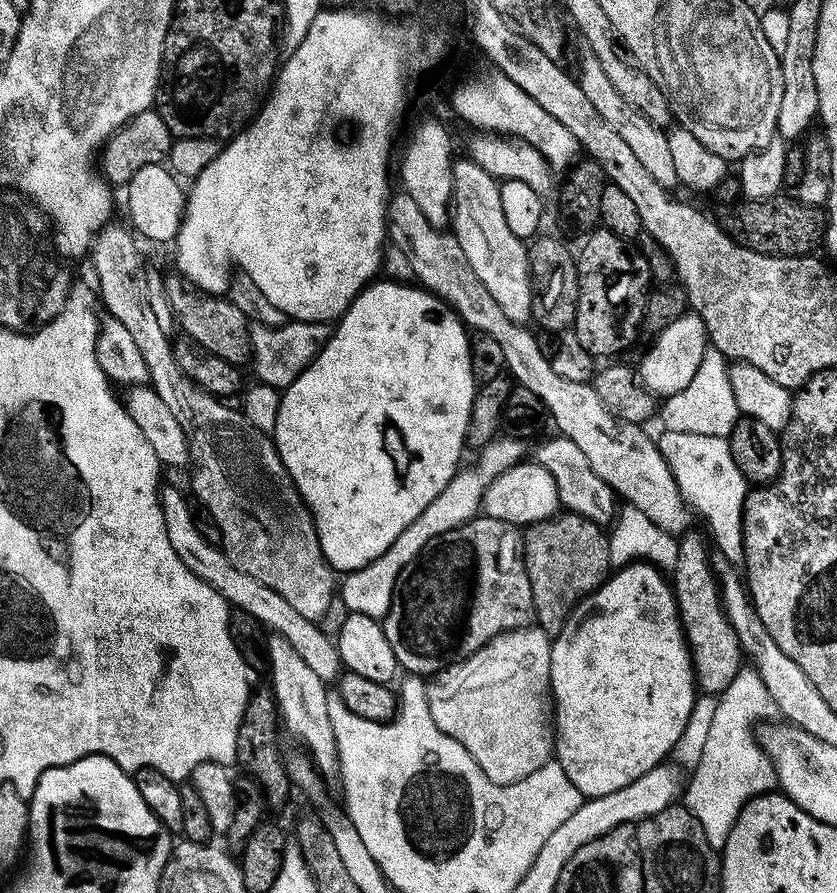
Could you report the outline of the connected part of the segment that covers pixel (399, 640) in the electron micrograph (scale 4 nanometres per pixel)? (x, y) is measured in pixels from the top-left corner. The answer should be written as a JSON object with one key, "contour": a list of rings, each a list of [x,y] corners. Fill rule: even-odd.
{"contour":[[[480,514],[428,542],[427,546],[420,551],[418,556],[404,566],[395,582],[390,608],[382,619],[381,624],[383,626],[383,632],[386,634],[386,640],[393,647],[397,665],[409,675],[426,678],[438,674],[454,664],[459,664],[467,657],[473,656],[482,646],[488,644],[489,641],[504,632],[512,632],[515,629],[531,627],[535,623],[535,619],[536,611],[534,610],[533,594],[531,593],[530,580],[526,577],[524,566],[521,529],[510,522],[502,522],[498,518],[490,518],[489,516]]]}

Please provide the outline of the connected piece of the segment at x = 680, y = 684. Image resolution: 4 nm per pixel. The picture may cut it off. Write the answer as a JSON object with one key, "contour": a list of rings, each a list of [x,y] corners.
{"contour":[[[633,562],[624,567],[617,567],[596,591],[585,596],[572,609],[567,622],[559,632],[555,633],[552,640],[550,678],[554,701],[554,756],[560,761],[562,770],[566,770],[566,778],[574,782],[574,786],[584,797],[614,794],[614,790],[622,790],[622,786],[630,786],[634,778],[642,778],[642,774],[646,774],[658,764],[665,763],[682,736],[698,697],[696,675],[692,673],[692,657],[688,654],[688,644],[684,641],[684,629],[680,627],[680,615],[676,609],[676,594],[665,573],[648,562]]]}

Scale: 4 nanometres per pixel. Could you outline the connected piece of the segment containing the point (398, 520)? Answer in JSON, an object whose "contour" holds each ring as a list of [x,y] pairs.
{"contour":[[[384,279],[373,280],[356,295],[344,315],[335,321],[328,341],[322,346],[316,358],[310,362],[310,366],[306,366],[306,370],[302,370],[302,374],[294,378],[289,388],[283,389],[274,431],[276,452],[282,458],[297,490],[300,491],[300,496],[312,511],[318,542],[325,550],[332,551],[333,548],[336,551],[334,568],[340,574],[358,571],[368,563],[374,562],[398,538],[402,530],[410,526],[426,506],[434,501],[438,494],[442,494],[442,490],[446,490],[446,486],[454,479],[461,467],[460,455],[466,452],[470,406],[474,402],[478,387],[470,366],[468,349],[470,336],[458,313],[445,300],[440,300],[423,286],[417,286],[415,283],[399,284],[396,280]]]}

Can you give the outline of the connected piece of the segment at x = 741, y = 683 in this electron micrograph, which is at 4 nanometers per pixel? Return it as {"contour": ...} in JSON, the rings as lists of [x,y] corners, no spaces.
{"contour":[[[741,667],[734,681],[718,696],[716,711],[711,721],[707,741],[704,745],[702,756],[691,773],[692,781],[687,781],[686,791],[682,800],[688,811],[693,812],[706,834],[706,842],[717,850],[723,850],[726,846],[726,838],[736,821],[736,813],[745,802],[750,801],[755,796],[763,795],[771,791],[777,785],[776,772],[764,749],[759,745],[757,737],[752,732],[752,723],[771,721],[777,717],[779,712],[777,704],[774,702],[766,690],[765,683],[762,682],[760,673],[753,667]]]}

